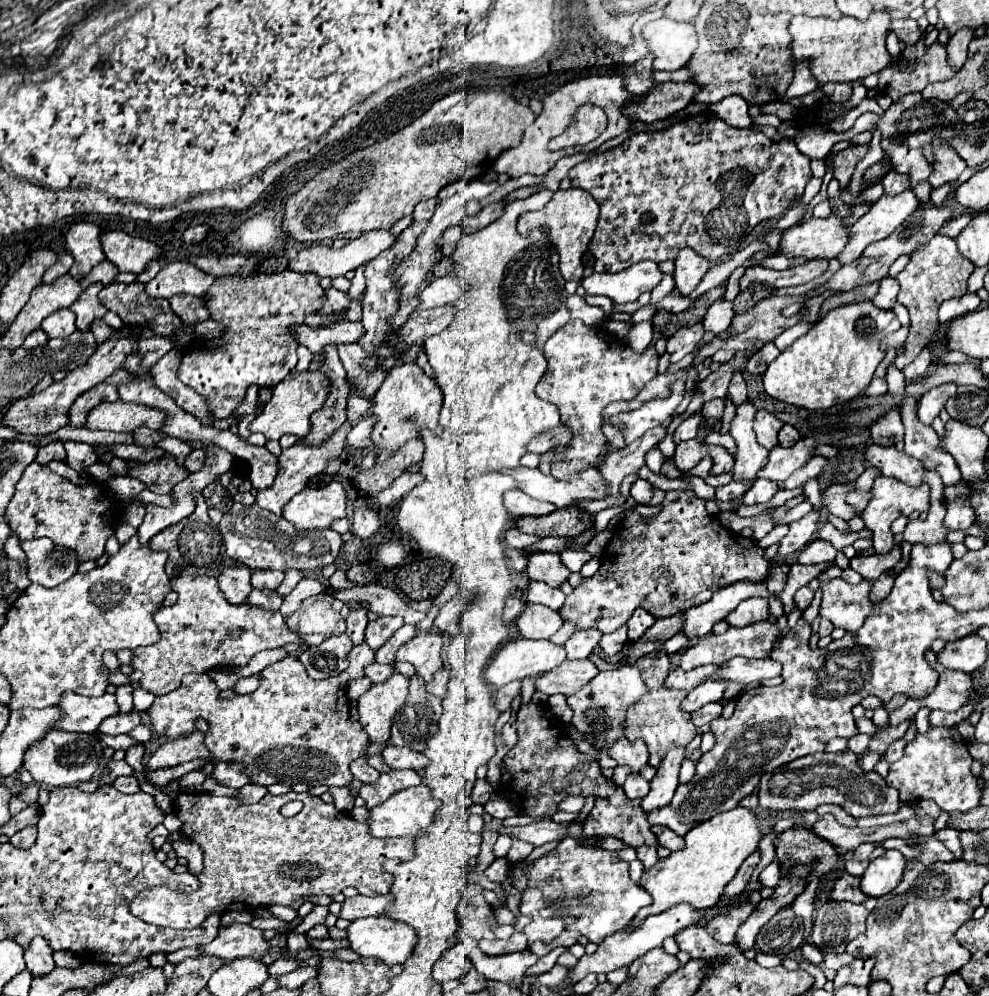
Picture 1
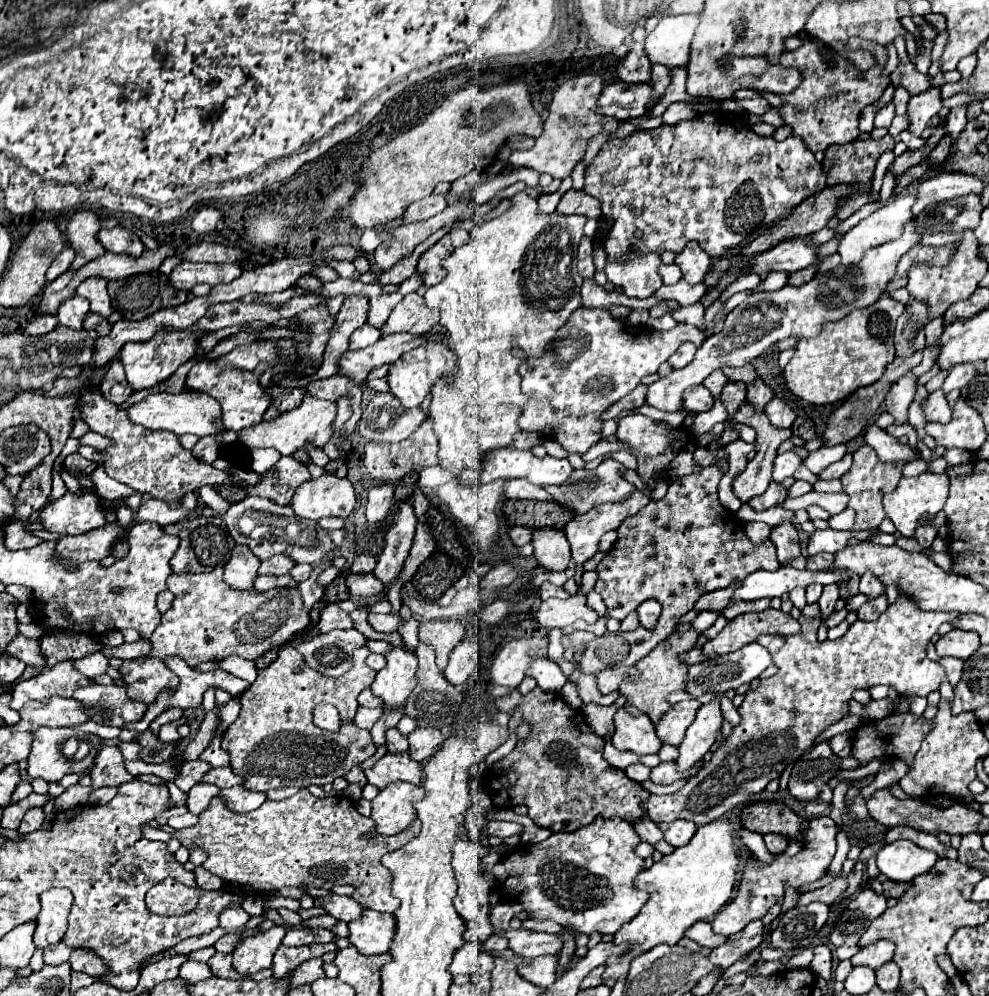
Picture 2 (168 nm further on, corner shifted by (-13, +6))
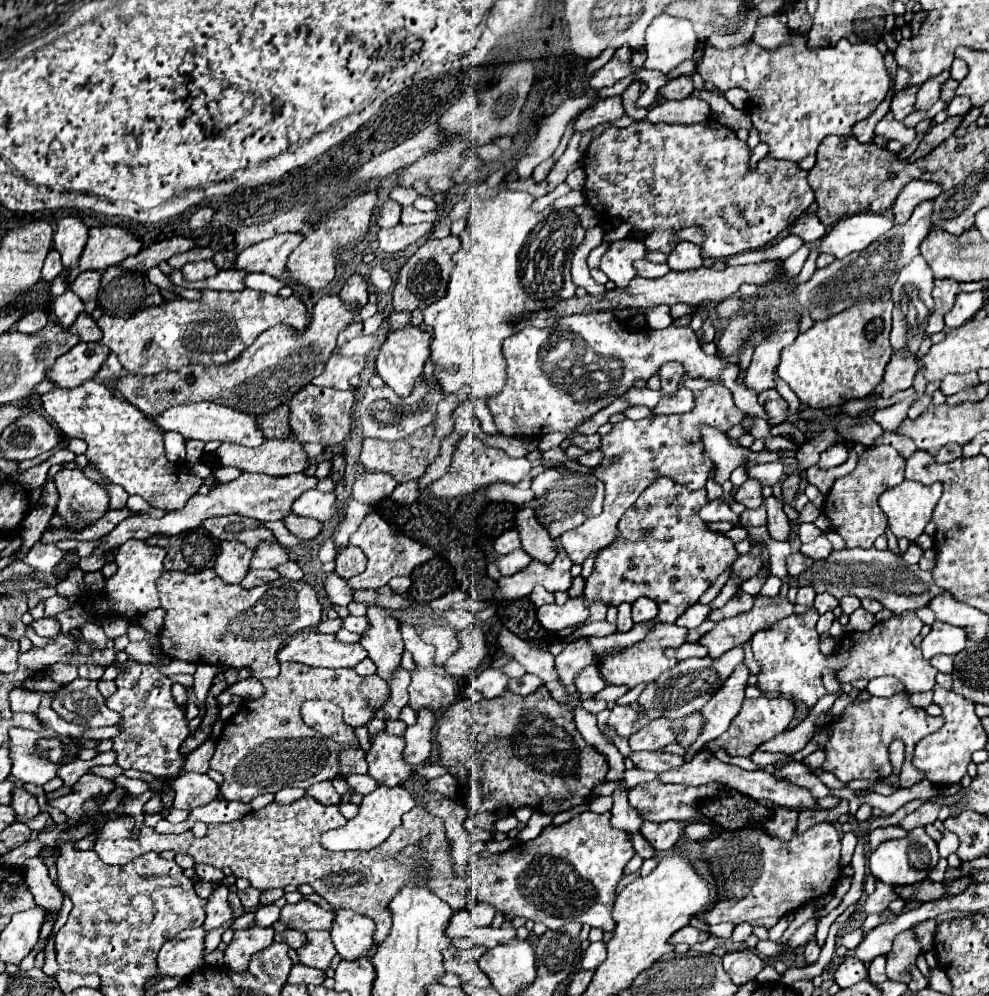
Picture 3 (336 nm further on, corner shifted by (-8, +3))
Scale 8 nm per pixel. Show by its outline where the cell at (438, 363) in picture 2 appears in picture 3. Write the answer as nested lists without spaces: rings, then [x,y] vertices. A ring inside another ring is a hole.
[[[420,327],[396,329],[384,341],[376,357],[376,371],[398,395],[410,395],[414,379],[422,373],[430,355],[430,333]]]

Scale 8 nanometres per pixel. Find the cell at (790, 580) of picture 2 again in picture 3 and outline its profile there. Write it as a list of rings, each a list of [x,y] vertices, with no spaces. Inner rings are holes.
[[[840,549],[832,551],[828,559],[815,561],[814,564],[798,576],[798,585],[812,586],[817,594],[830,593],[836,599],[844,595],[854,595],[858,599],[876,599],[892,613],[900,615],[904,611],[916,611],[926,607],[928,601],[940,595],[940,589],[928,571],[922,571],[918,565],[908,565],[900,555],[892,551],[878,549]]]

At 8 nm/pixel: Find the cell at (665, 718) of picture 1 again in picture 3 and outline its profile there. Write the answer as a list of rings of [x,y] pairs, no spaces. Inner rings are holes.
[[[658,623],[646,635],[646,639],[642,639],[638,645],[632,645],[630,649],[622,649],[622,653],[616,653],[616,655],[606,653],[606,657],[602,657],[602,677],[604,677],[604,681],[610,683],[610,685],[626,685],[626,687],[636,687],[638,683],[656,681],[664,671],[672,669],[678,663],[676,659],[668,659],[662,653],[662,649],[680,647],[686,641],[686,633],[688,633],[688,629],[684,629],[684,627]]]

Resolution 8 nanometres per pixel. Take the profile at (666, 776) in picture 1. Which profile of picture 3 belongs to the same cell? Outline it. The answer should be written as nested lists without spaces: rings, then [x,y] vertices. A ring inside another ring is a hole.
[[[746,663],[738,665],[738,669],[734,669],[734,673],[726,679],[726,685],[722,685],[722,689],[718,689],[718,693],[702,707],[700,713],[704,715],[706,725],[704,725],[704,731],[698,737],[698,741],[688,749],[688,755],[684,757],[686,761],[690,761],[696,755],[696,751],[700,751],[704,747],[704,743],[720,737],[728,729],[730,721],[738,715],[738,711],[742,707],[748,677],[750,677],[750,671],[748,671]]]

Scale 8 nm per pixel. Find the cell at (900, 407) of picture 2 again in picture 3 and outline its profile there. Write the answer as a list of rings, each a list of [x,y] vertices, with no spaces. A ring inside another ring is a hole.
[[[896,351],[886,365],[884,381],[882,381],[882,397],[892,397],[896,391],[912,387],[914,375],[918,373],[918,355],[910,351]]]

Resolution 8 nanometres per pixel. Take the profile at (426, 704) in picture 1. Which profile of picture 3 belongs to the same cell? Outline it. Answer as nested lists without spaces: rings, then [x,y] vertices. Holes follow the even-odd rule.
[[[402,623],[400,633],[402,633],[402,639],[404,639],[404,649],[410,651],[414,661],[416,661],[416,669],[412,671],[412,683],[410,683],[410,689],[408,689],[410,691],[410,707],[414,711],[418,711],[422,707],[428,707],[436,715],[444,713],[456,701],[456,687],[458,687],[456,679],[450,677],[450,673],[446,673],[444,667],[434,665],[434,647],[422,643],[422,639],[420,639],[418,631],[414,629],[414,625]]]

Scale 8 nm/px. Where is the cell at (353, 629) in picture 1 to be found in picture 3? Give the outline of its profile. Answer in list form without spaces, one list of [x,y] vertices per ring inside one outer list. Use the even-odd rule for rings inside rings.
[[[406,481],[406,483],[400,483],[400,485],[394,489],[392,499],[394,499],[396,503],[406,503],[406,505],[410,505],[410,503],[414,503],[414,499],[418,499],[418,495],[420,495],[418,483],[416,483],[416,481]]]

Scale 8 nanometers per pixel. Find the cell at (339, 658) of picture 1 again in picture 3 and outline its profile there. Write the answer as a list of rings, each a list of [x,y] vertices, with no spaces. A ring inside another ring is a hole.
[[[302,631],[292,637],[276,655],[280,663],[302,663],[308,667],[356,667],[366,659],[366,651],[360,643],[346,645],[334,635],[322,635],[318,631]]]

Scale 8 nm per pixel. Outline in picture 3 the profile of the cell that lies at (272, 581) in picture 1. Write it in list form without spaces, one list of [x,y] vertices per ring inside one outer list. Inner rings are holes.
[[[262,541],[262,545],[258,545],[258,549],[254,549],[254,557],[250,567],[252,569],[274,569],[276,565],[282,565],[288,561],[288,549],[278,545],[278,543],[266,543]]]

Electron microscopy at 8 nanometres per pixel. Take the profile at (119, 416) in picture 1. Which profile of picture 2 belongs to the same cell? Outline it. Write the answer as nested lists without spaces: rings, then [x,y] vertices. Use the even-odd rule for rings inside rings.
[[[153,392],[145,400],[133,404],[127,414],[131,416],[131,422],[141,424],[147,430],[169,430],[175,434],[197,434],[207,436],[215,434],[223,426],[215,426],[215,418],[221,418],[221,406],[215,398],[207,394],[169,394],[169,392]]]

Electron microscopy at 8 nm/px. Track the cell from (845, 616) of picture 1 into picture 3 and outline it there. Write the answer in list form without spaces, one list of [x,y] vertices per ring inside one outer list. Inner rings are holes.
[[[792,553],[788,559],[786,559],[786,569],[792,577],[798,577],[802,571],[806,571],[814,561],[802,553]]]

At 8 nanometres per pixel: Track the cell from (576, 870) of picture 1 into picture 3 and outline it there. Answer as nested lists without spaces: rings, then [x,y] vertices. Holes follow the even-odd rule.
[[[582,813],[564,825],[558,827],[548,825],[536,839],[526,843],[516,843],[504,853],[490,853],[490,851],[476,853],[474,869],[478,869],[476,877],[480,879],[478,901],[490,903],[496,907],[496,911],[504,911],[506,915],[512,917],[540,921],[548,929],[560,929],[562,925],[574,919],[578,923],[588,923],[602,931],[614,931],[616,925],[612,919],[614,889],[622,879],[622,871],[626,863],[634,857],[634,853],[636,851],[628,835],[610,825],[610,813],[602,815]]]

